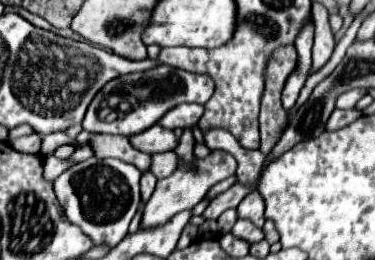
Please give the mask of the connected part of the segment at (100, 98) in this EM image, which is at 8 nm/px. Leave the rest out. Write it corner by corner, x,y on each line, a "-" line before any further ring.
157,64
145,72
133,72
107,82
91,100
83,118
83,130
99,134
123,134
131,136
157,124
171,108
183,102
205,104
213,94
213,80
207,74
183,72
167,64

